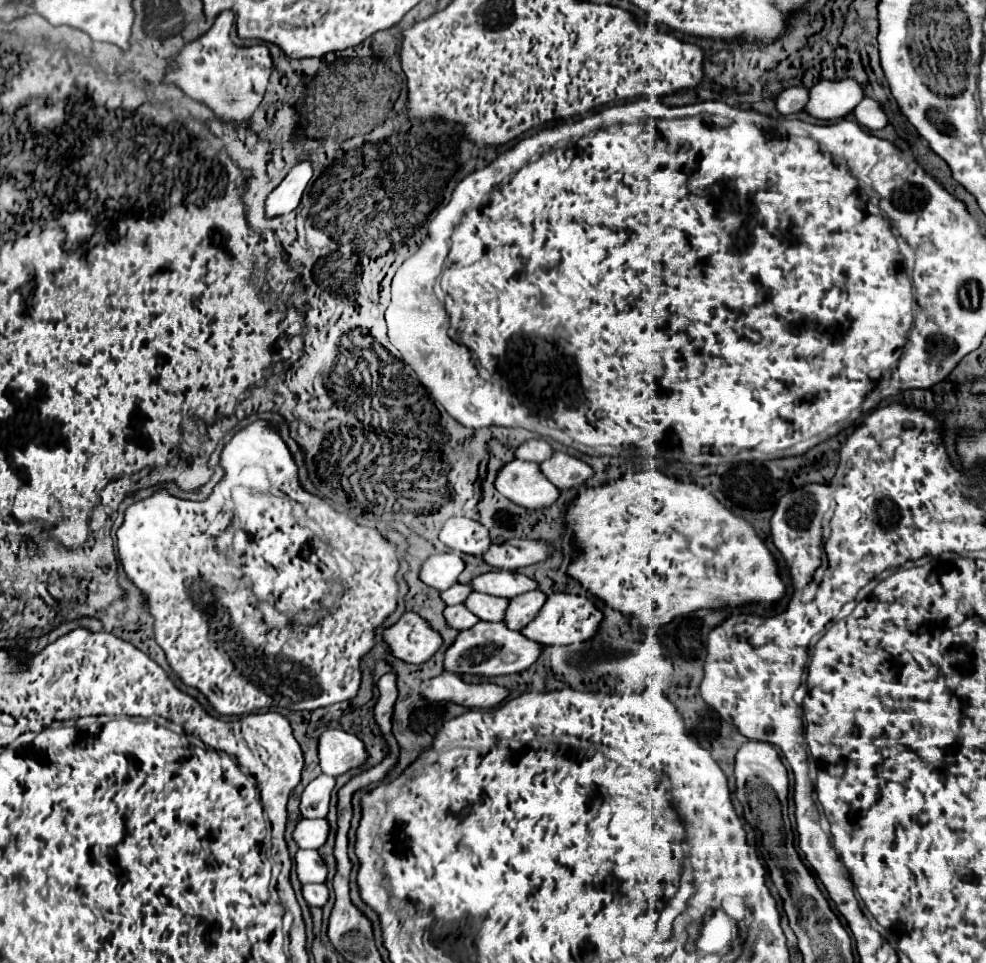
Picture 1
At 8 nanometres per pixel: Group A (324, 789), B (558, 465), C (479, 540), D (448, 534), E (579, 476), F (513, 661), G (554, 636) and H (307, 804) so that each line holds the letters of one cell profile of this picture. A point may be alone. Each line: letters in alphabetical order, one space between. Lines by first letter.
A H
B E
C D
F
G

